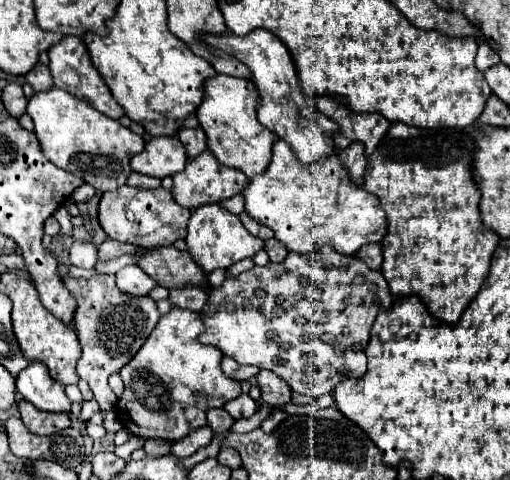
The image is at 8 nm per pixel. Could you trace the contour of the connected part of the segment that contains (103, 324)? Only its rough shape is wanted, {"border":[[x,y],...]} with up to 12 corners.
{"border":[[115,275],[63,277],[77,301],[77,373],[101,409],[159,321],[151,297],[131,301]]}

